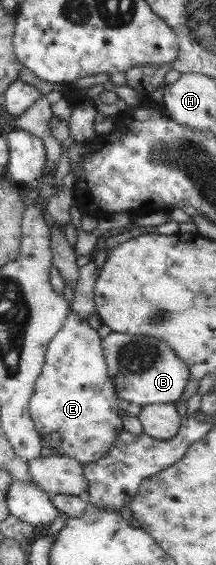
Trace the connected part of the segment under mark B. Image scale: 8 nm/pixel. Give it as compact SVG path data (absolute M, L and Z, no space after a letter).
M110 332L102 339L106 362L111 381L115 383L115 389L119 397L131 403L146 406L149 404L175 403L184 397L187 385L191 380L189 366L175 353L174 349L162 339L151 337L150 335L131 335L130 333Z

